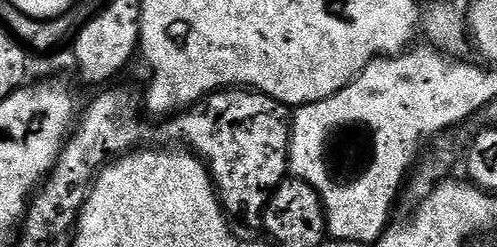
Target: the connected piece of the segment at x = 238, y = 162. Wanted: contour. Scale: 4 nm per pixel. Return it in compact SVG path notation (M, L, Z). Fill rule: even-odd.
M225 89L192 104L179 116L180 131L189 148L208 164L212 182L229 216L259 220L277 187L289 178L288 150L292 140L293 112L288 104L251 89Z

